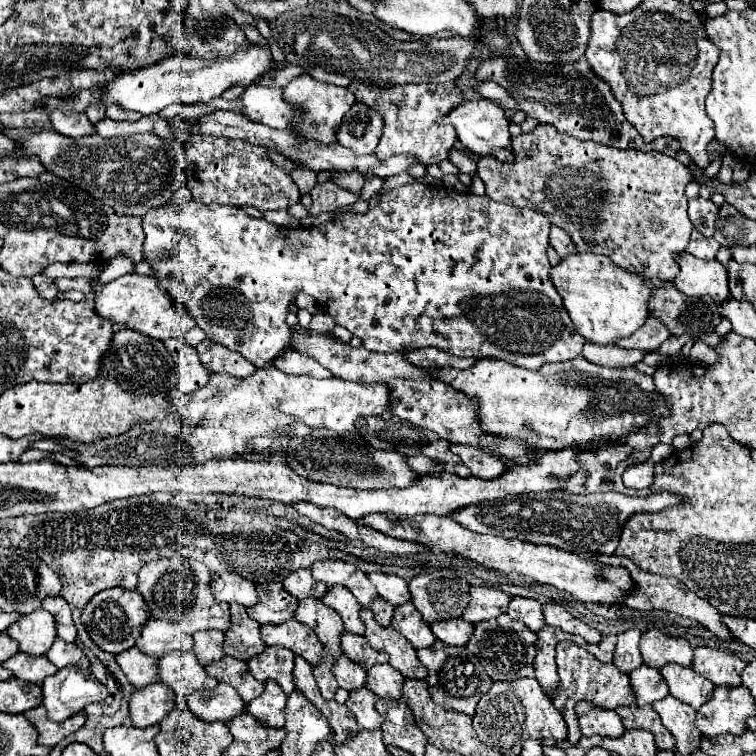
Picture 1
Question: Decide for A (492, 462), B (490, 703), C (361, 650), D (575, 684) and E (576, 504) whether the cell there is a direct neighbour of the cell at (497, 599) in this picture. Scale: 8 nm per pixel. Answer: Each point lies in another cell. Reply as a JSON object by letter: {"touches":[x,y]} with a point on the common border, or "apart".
{"A":"apart","B":"apart","C":"apart","D":"apart","E":"apart"}

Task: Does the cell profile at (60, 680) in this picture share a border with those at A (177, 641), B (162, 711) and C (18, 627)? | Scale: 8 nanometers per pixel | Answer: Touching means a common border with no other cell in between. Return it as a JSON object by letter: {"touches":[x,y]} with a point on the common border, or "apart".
{"A":"apart","B":"apart","C":"apart"}

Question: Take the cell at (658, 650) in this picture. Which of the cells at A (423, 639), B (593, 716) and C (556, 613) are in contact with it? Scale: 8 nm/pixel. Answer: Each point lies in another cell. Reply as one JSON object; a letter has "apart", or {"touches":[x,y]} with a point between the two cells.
{"A":"apart","B":"apart","C":"apart"}

